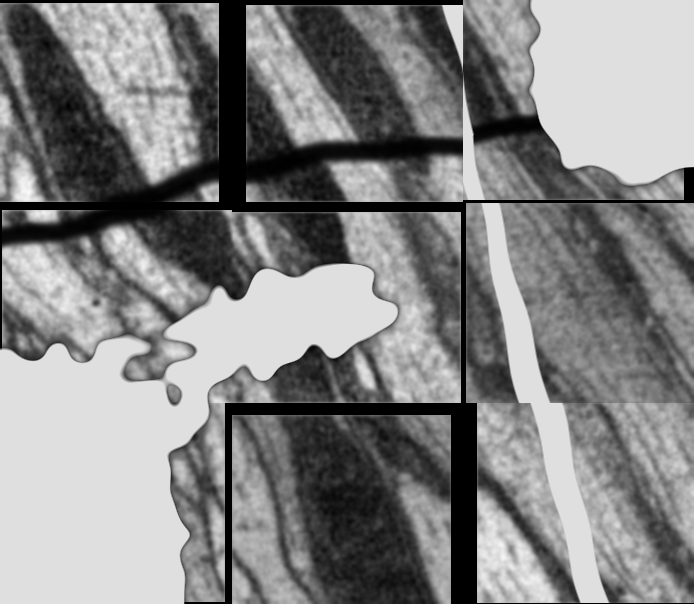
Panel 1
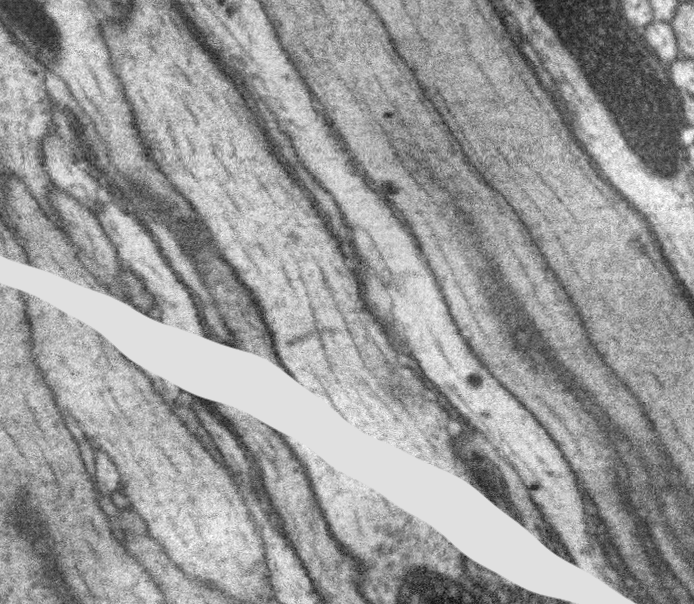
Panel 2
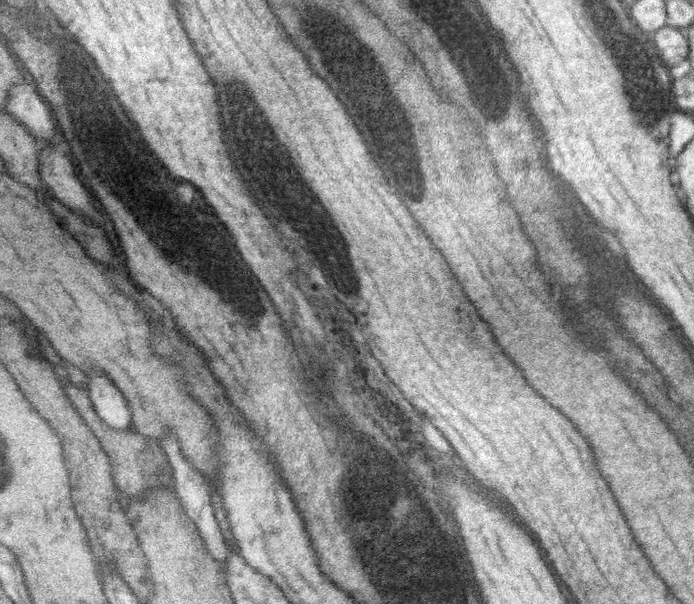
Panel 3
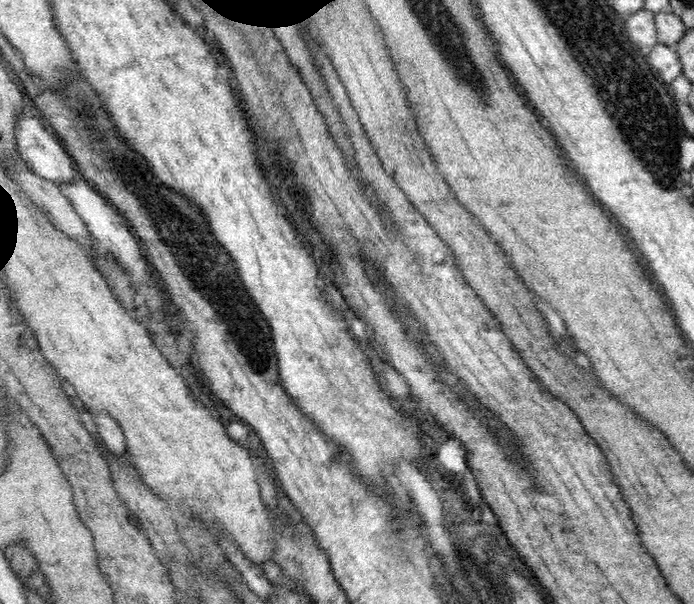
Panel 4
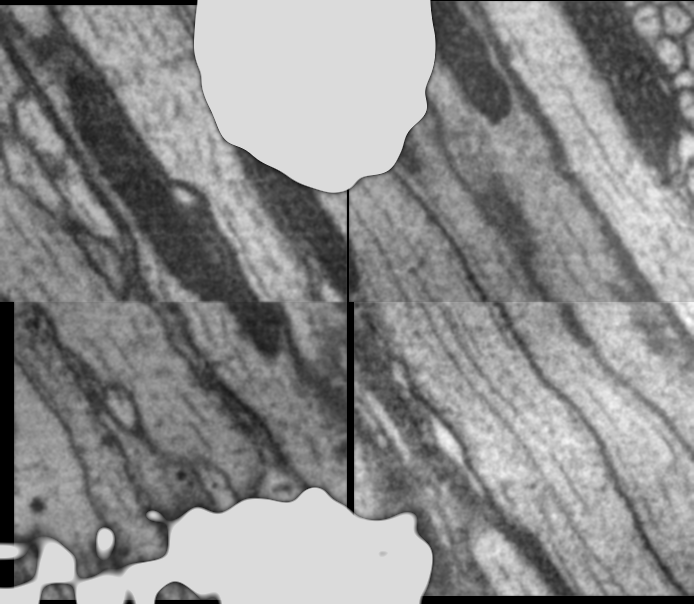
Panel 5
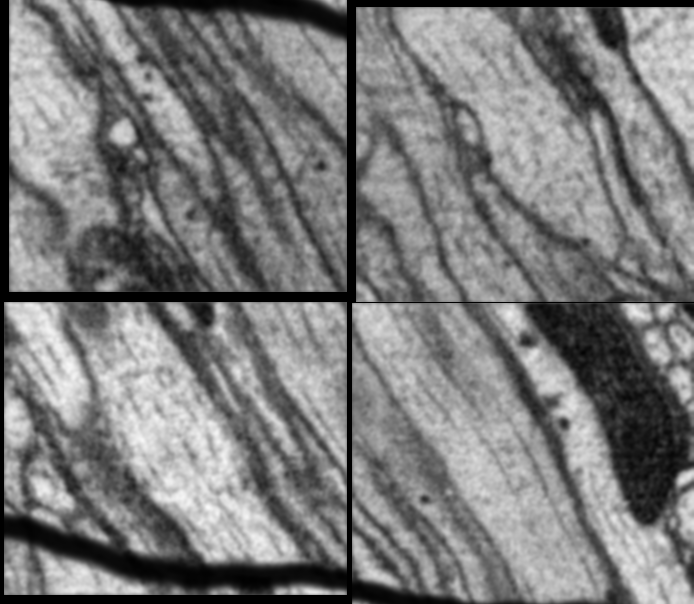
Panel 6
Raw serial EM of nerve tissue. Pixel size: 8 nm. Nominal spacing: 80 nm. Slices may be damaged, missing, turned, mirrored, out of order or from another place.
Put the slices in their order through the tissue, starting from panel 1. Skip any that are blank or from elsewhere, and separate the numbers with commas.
1, 3, 5, 4, 6, 2

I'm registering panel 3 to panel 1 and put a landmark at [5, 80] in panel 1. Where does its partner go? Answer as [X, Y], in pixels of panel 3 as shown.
[30, 71]

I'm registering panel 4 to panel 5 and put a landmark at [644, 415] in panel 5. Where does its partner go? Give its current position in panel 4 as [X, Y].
[648, 429]

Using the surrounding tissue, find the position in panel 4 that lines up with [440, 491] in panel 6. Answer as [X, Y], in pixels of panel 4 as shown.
[424, 166]

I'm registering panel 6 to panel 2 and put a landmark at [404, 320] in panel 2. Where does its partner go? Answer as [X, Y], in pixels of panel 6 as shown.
[76, 6]

